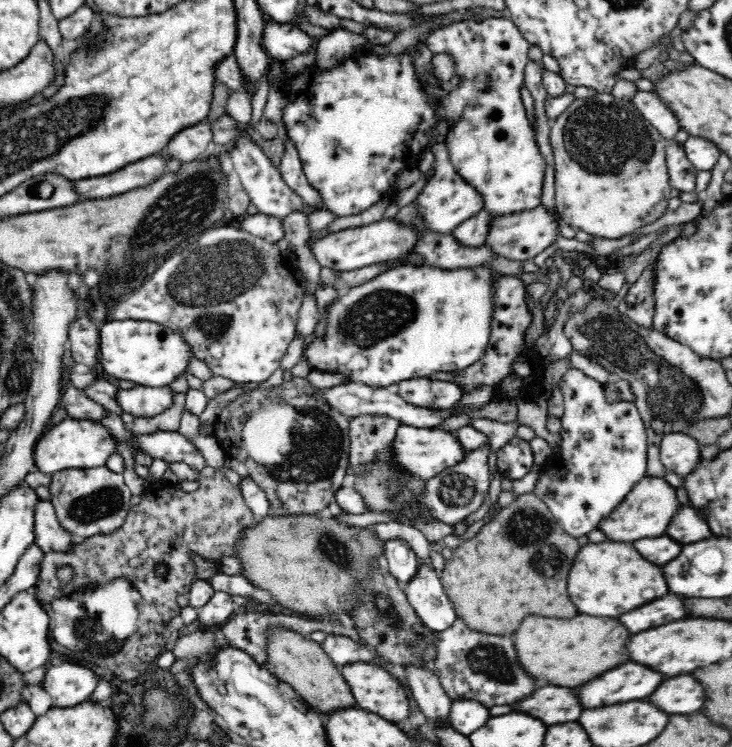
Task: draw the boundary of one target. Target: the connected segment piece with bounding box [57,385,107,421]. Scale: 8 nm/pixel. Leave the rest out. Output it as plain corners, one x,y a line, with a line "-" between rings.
66,386
58,402
58,407
65,408
67,416
74,419
87,418
95,421
106,416
107,410
102,404
94,401
92,397
88,397
82,389

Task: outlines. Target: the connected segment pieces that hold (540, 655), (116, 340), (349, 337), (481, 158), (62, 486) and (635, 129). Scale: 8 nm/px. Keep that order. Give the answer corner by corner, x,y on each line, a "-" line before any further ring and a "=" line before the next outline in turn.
578,614
576,618
540,618
528,616
516,630
514,646
520,664
538,680
554,686
580,686
618,664
630,660
626,644
630,632
614,618
594,618
=
131,319
106,321
99,332
98,364
106,374
118,380
130,380
147,387
168,386
178,374
185,374
188,362
194,357
184,337
156,322
=
406,263
395,267
394,269
378,274
376,278
364,282
360,286
355,286
346,290
344,296
339,295
338,299
327,310
328,326
326,332
322,336
310,336
312,340
305,350
302,352
303,357
307,356
310,364
310,372
319,370
320,372
341,372
347,374
354,383
364,383
371,387
390,387
395,388
396,384
410,380
410,378
431,378
437,372
457,372
462,368
472,366
474,362
478,362
486,348
488,348
488,340
491,338
492,312
494,312
494,282
498,278
498,273
488,270
488,268
477,267
474,269
462,268
455,270
442,270
439,267
432,266
412,266
=
488,17
481,21
476,20
466,20
458,22
447,27
440,27
436,30
432,30
426,38
427,47
433,54
449,54
454,60
454,72
456,76
460,77
460,82
458,88
454,90
449,90
449,87
446,89
446,94
444,97
441,97
441,107
437,112
437,115
441,120
446,120
450,122
448,132
445,137
444,143
455,168
455,171
462,177
468,184
470,184
475,190
480,191
480,195
484,200
484,205
486,210
495,216
504,216
510,214
516,214
516,212
524,212
524,210
532,210
542,206
542,191
544,188
543,180
545,177
545,166
546,161
542,156
542,153
539,151
539,146
536,140
536,135
534,128
532,128
530,122
528,121
528,116
526,115
526,109
522,104
522,99
520,99
520,90
524,86
524,68
527,65
528,60
528,48
531,44
522,36
522,33
519,31
519,28
516,26
516,23
513,20
510,20
505,17
=
106,466
55,472
48,490
60,526
72,533
72,541
75,543
91,536
116,532
124,524
131,507
131,492
123,473
112,472
=
596,93
588,98
574,99
572,104
564,111
556,120
551,123
551,133
549,134
550,142
555,160
555,200
560,220
573,228
588,233
592,237
610,238
618,240
618,238
628,237
641,227
652,224
668,211
669,200
672,198
672,186
668,179
668,167
666,164
666,145
668,140
664,139
650,124
646,118
640,114
632,101
626,99
617,99
612,93

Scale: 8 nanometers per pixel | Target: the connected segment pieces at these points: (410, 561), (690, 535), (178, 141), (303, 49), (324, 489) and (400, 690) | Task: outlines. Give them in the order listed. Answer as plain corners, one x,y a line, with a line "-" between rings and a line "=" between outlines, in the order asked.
388,539
382,546
385,564
403,588
412,580
412,576
416,576
418,558
404,539
=
682,505
678,510
678,514
672,518
672,522
668,524
668,536
672,536
674,540
682,542
682,544
692,544
704,538
713,536
710,532
711,528
704,517
700,517
695,509
689,505
=
206,119
174,134
174,138
166,144
165,151
169,156
182,163
190,162
201,158
210,142
212,142
212,127
=
272,20
262,26
262,45
271,59
286,61
310,52
314,42
308,33
292,22
278,23
=
248,456
246,460
242,460
248,470
250,470
249,476
268,497
270,503
269,514
272,516
289,516
289,515
301,515
301,514
315,514
319,510
324,510
329,504
335,500
335,492
342,486
344,482
344,475
346,474
347,468
336,468
330,478
322,478
322,480
315,480
310,482
298,481
298,482
280,482
270,473
268,470
256,464
252,457
=
354,662
354,664
339,668
346,683
350,686
352,695
356,700
356,707
377,714
393,723
406,720
410,716
410,704
406,688
384,668
377,666
376,663
366,662

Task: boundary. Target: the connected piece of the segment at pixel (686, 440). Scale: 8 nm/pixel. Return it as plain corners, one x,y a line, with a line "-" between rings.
670,432
661,438
659,457
666,471
684,475
699,464
700,445
687,433

